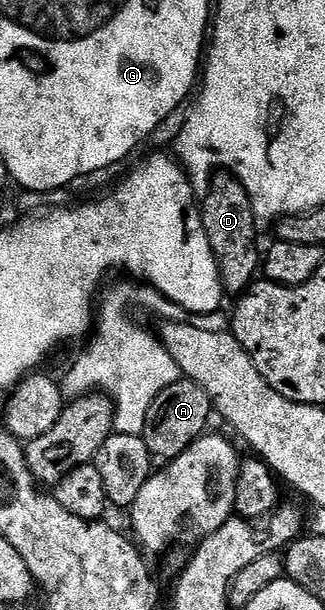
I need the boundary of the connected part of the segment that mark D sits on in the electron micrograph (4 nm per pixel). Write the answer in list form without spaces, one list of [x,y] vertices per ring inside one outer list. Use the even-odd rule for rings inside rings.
[[[216,173],[208,184],[208,194],[203,196],[200,216],[206,229],[206,237],[210,241],[210,249],[214,253],[216,263],[220,266],[220,280],[229,296],[239,297],[252,286],[262,267],[262,247],[256,244],[256,226],[258,220],[254,213],[254,205],[246,193],[246,189],[231,173]]]

